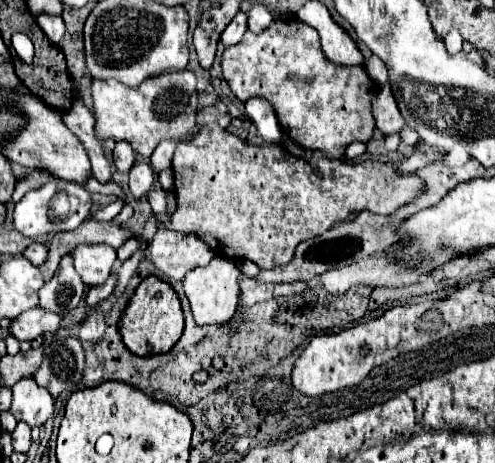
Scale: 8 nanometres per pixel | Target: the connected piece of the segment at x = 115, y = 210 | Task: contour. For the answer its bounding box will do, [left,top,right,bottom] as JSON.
[93,199,124,221]

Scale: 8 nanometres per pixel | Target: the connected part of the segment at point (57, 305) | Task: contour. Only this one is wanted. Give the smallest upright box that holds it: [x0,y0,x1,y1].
[38,254,84,316]

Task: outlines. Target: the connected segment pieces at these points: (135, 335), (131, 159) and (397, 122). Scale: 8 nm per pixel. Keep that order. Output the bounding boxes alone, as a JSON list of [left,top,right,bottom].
[[118,276,184,352],[114,142,136,172],[372,84,406,136]]

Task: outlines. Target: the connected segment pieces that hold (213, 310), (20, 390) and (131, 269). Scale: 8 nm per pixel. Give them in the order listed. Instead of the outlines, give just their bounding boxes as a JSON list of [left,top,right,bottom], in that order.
[[182,256,242,324],[10,378,54,426],[112,246,144,300]]

